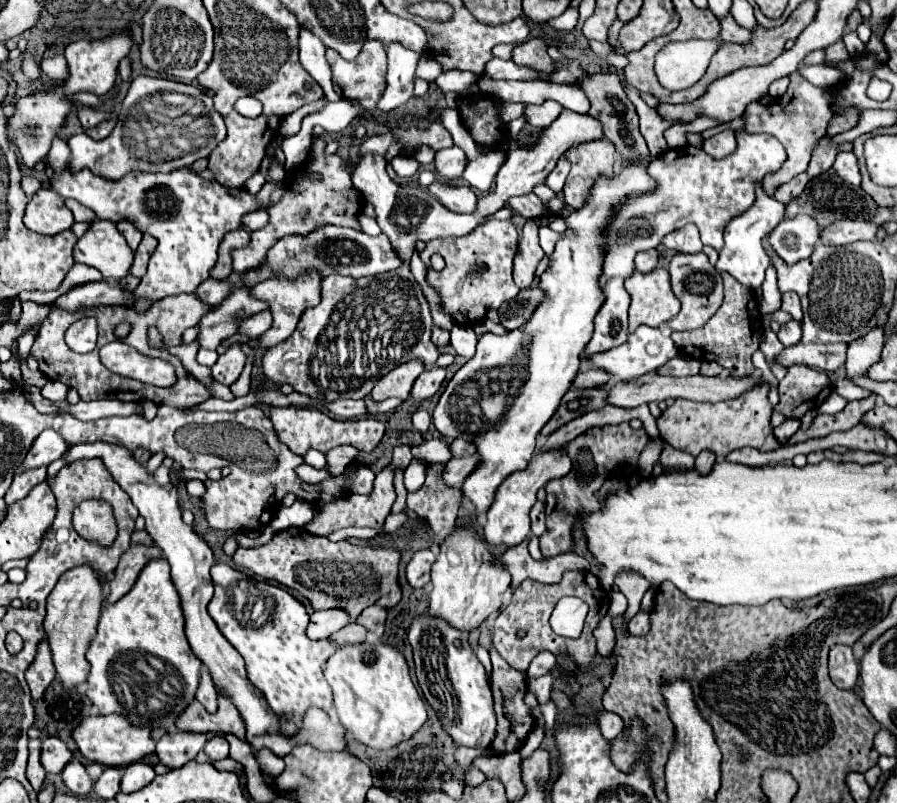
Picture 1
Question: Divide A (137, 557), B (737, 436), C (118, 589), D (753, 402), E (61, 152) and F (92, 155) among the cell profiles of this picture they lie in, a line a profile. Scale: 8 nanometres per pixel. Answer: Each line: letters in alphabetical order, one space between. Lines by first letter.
A C
B D
E
F

